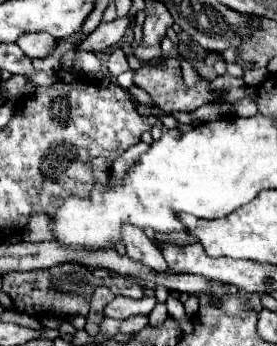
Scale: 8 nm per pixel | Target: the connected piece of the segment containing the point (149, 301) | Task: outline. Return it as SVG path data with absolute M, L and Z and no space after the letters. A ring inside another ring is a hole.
M116 296L112 302L106 304L104 314L110 316L110 318L118 318L118 320L124 320L124 318L134 316L134 314L148 316L156 304L158 304L158 300L154 296L144 296L142 300L132 300L132 298Z

